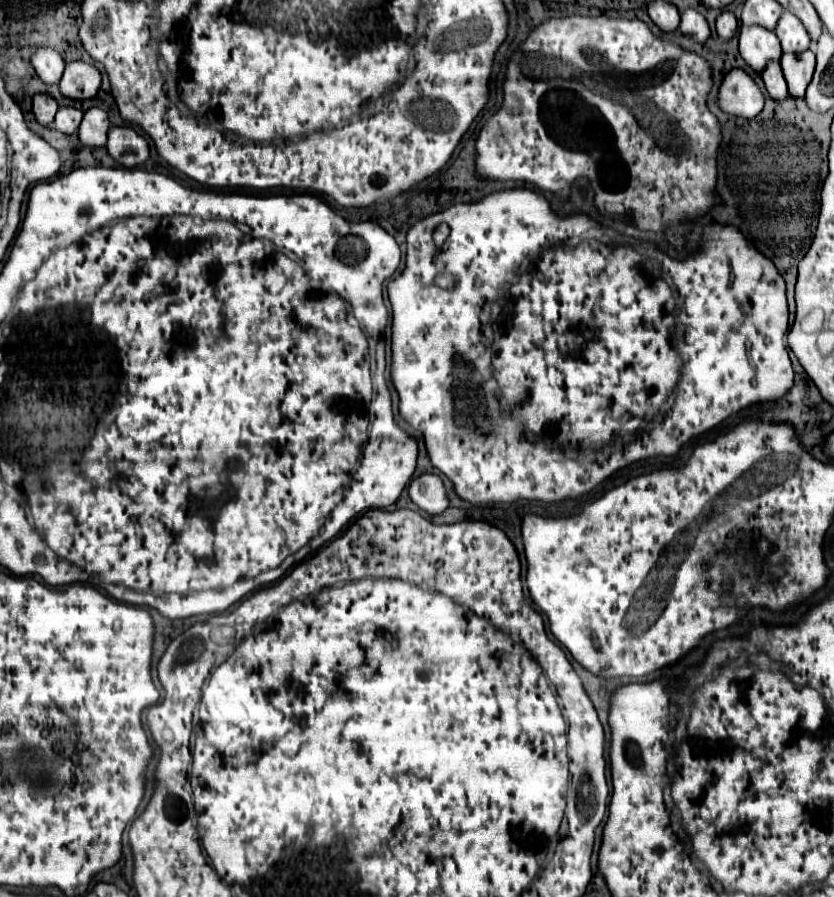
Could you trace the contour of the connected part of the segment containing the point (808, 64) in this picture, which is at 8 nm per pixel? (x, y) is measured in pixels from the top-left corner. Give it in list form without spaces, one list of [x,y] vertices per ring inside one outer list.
[[[813,51],[783,53],[781,55],[781,67],[785,73],[785,81],[789,85],[789,93],[793,97],[803,97],[807,85],[811,83],[811,77],[813,77],[815,53]]]

